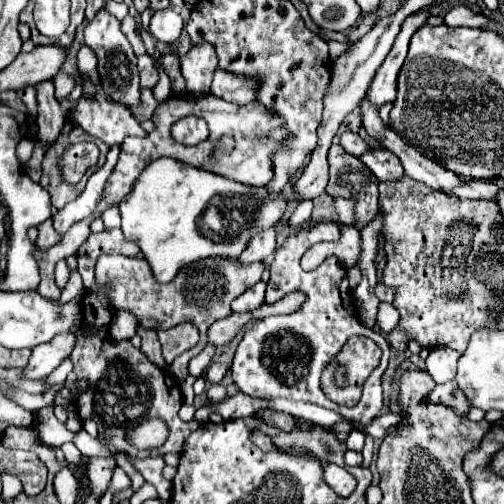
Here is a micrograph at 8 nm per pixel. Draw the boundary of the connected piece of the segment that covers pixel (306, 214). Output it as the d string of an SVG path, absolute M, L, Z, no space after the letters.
M305 200L300 203L290 218L290 227L292 229L298 229L300 227L299 224L304 224L305 222L309 221L311 218L312 209L312 200Z

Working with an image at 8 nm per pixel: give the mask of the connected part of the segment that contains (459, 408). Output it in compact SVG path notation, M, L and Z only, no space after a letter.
M449 381L437 386L426 397L427 403L443 403L452 407L460 415L467 415L469 402L465 395L457 388L456 381Z

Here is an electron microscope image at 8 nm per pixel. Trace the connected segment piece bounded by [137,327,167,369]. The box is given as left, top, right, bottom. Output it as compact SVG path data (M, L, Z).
M143 327L137 329L137 335L141 337L143 345L141 345L141 351L157 365L157 367L167 367L167 363L163 363L163 357L161 357L161 345L157 341L157 333L155 331L147 331Z

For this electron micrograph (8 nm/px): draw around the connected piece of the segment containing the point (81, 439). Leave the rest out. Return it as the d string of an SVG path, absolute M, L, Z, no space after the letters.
M81 429L81 431L75 435L73 443L77 445L77 449L79 449L83 455L89 455L89 457L93 457L95 453L97 453L97 457L116 457L117 455L117 453L113 453L109 447L103 447L97 439L89 437L89 434L84 429Z

